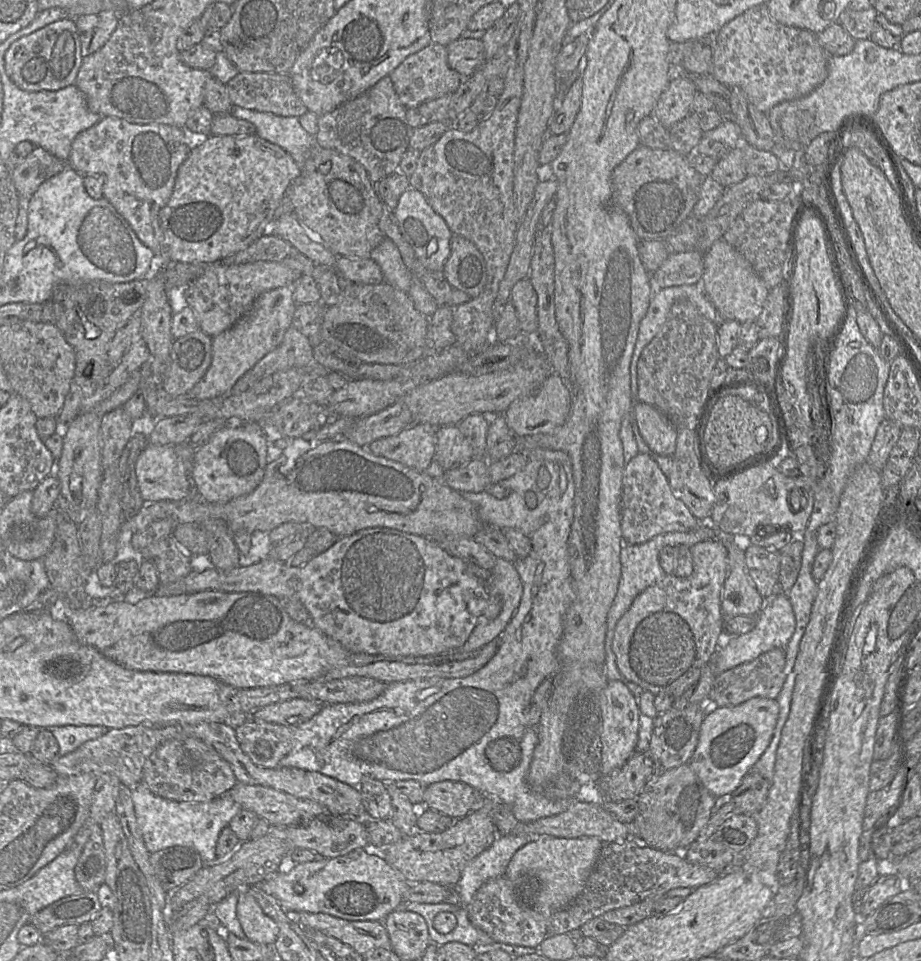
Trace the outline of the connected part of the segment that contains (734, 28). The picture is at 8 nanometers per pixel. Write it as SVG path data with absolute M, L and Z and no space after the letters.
M766 3L749 8L714 34L711 75L724 85L739 88L750 103L767 114L779 103L804 97L821 85L828 75L827 62L828 53L820 45L816 34L773 20Z

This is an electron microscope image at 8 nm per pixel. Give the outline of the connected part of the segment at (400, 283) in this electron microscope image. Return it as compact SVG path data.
M385 237L370 253L383 273L384 281L407 292L412 282L413 273L405 265L395 243Z

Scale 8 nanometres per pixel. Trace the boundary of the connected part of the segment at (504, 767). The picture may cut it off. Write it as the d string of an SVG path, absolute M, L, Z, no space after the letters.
M502 737L491 741L485 755L490 765L499 772L509 772L521 761L519 741L512 737Z

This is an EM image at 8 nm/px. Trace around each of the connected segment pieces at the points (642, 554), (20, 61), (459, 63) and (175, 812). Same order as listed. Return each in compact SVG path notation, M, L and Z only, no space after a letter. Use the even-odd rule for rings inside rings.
M702 522L702 525L696 530L689 532L671 532L661 534L641 544L624 545L621 549L621 578L618 585L618 591L607 616L607 632L605 638L605 674L607 676L608 681L620 680L625 683L629 690L632 692L632 694L636 697L636 699L639 698L639 696L644 690L639 685L627 680L620 673L616 663L616 656L612 650L612 641L617 622L630 608L634 599L641 592L643 592L646 588L660 582L666 576L666 573L662 569L659 562L659 554L664 547L686 546L688 548L691 548L697 543L704 542L707 540L713 540L715 538L715 533L718 533L718 531L721 530L715 528L709 522Z
M64 18L12 43L5 53L4 66L8 77L21 90L56 91L75 85L83 59L75 19Z
M457 39L447 46L448 64L463 78L472 76L487 60L481 39Z
M140 783L132 789L131 799L150 854L175 846L190 847L200 855L204 864L216 861L216 843L221 830L229 826L230 821L243 810L229 795L229 791L209 802L176 802L153 794Z

